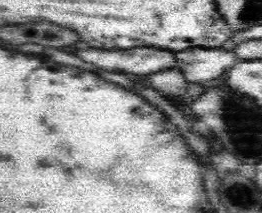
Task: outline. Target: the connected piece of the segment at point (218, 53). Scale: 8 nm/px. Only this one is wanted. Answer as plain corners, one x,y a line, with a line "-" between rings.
191,48
175,52
175,68
187,83
199,83
218,78
238,60
235,52
224,48

